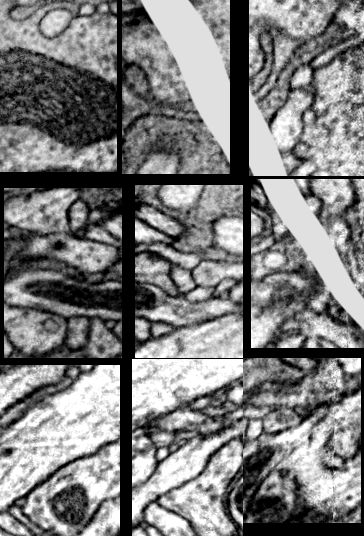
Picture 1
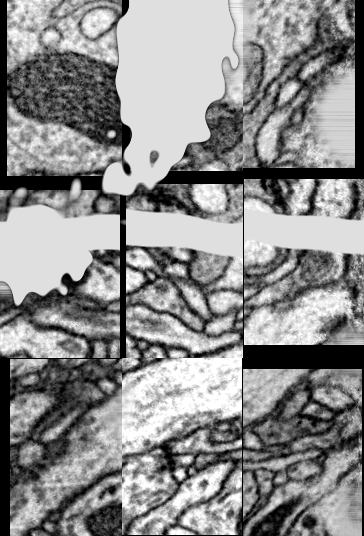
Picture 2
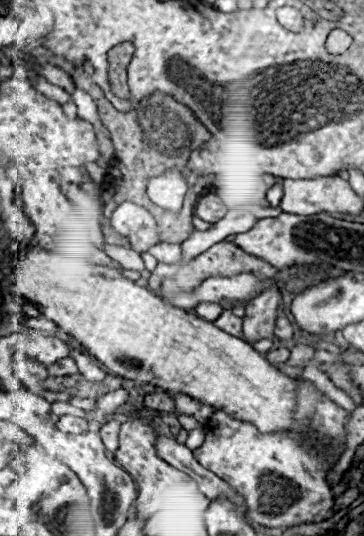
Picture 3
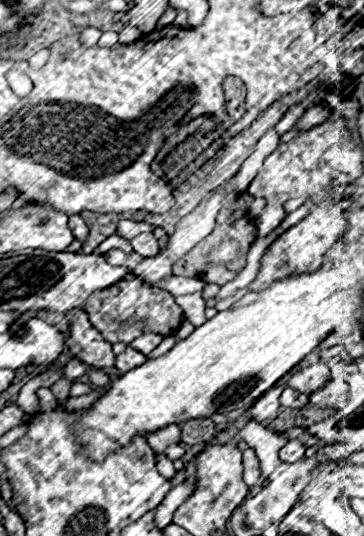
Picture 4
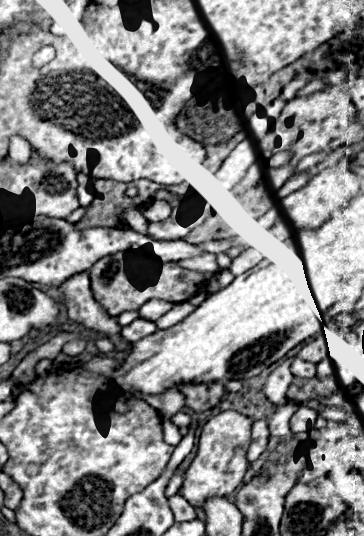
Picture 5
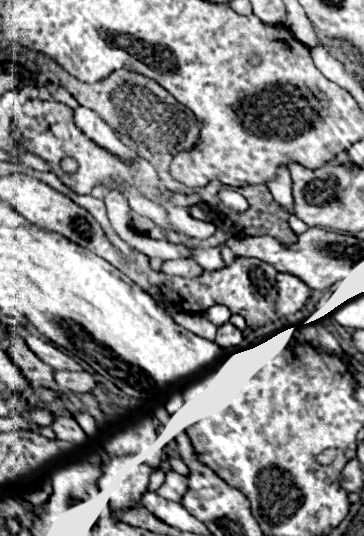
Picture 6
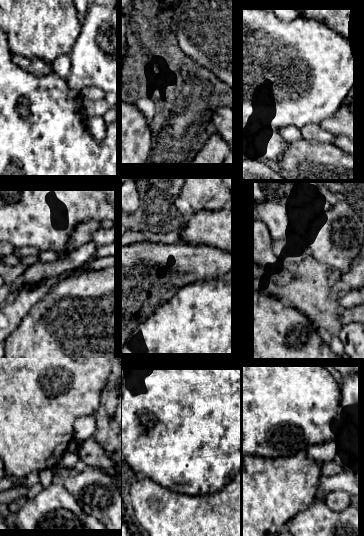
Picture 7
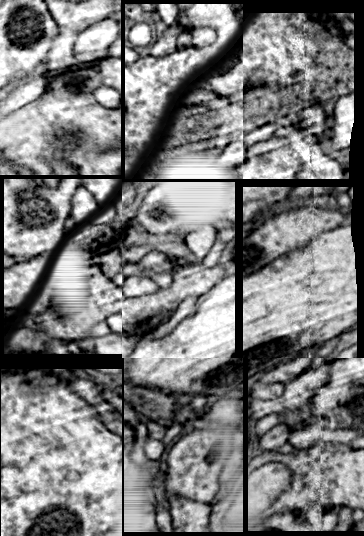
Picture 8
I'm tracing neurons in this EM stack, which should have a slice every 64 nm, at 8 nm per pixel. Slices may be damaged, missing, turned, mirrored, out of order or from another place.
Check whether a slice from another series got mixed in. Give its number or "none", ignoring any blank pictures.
7

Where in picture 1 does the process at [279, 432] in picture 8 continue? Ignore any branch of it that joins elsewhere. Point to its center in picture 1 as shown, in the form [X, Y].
[276, 422]

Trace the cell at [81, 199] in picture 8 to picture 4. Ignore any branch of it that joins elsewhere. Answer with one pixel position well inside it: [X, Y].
[79, 228]

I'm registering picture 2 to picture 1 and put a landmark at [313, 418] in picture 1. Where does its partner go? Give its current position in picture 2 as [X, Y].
[336, 468]

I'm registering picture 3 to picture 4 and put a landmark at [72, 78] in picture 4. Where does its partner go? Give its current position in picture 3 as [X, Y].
[281, 42]

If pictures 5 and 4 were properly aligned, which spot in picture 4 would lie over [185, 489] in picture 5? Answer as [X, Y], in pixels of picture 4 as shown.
[184, 516]

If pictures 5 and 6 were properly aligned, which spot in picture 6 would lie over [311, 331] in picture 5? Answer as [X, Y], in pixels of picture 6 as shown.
[59, 339]

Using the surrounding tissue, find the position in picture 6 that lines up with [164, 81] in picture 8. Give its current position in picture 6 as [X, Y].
[206, 26]

